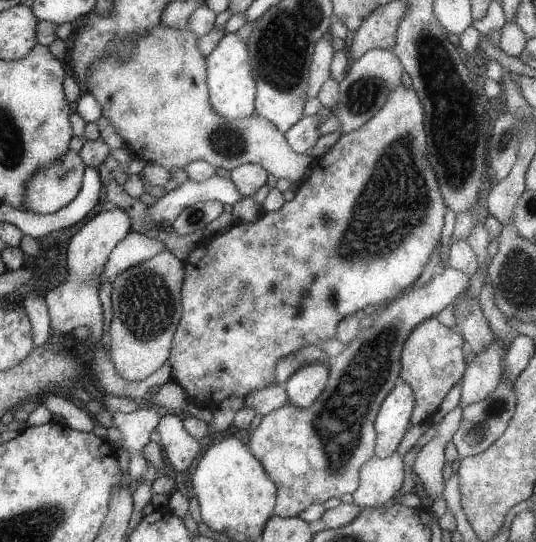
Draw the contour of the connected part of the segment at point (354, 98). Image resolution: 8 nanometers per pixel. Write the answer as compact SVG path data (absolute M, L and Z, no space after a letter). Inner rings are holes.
M374 48L350 61L344 77L338 82L337 102L331 110L323 111L324 115L334 116L339 121L339 130L335 132L341 135L354 131L369 121L387 102L388 95L400 84L404 71L398 56L390 49Z

